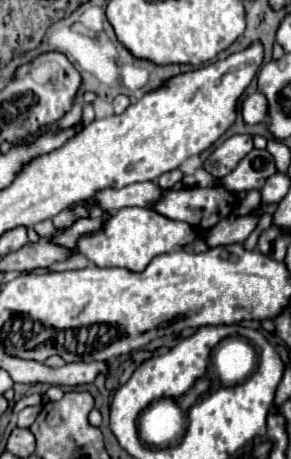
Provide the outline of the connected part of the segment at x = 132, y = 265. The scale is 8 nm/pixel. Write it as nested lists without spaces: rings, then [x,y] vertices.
[[[124,207],[108,219],[106,227],[100,233],[84,235],[78,241],[78,253],[86,255],[98,267],[124,267],[128,271],[140,273],[148,267],[148,263],[154,257],[164,255],[174,247],[192,245],[196,237],[196,229],[184,221],[166,219],[164,215],[158,215],[154,209]]]

